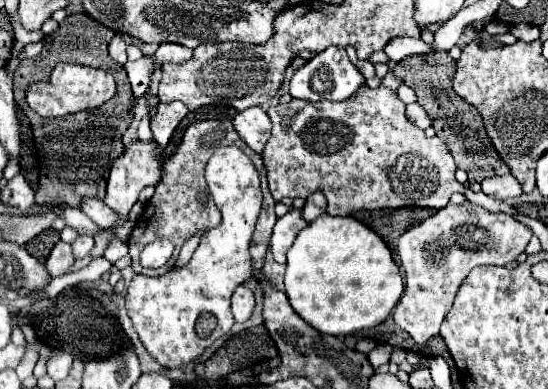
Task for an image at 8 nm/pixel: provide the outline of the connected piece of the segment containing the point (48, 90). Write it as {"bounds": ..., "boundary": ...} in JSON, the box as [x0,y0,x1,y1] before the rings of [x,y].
{"bounds":[26,62,116,118],"boundary":[[[60,62],[54,66],[48,82],[38,82],[38,84],[28,86],[26,102],[40,116],[64,118],[64,116],[82,112],[84,106],[86,106],[86,110],[94,110],[96,106],[102,106],[104,102],[108,102],[114,94],[116,94],[116,82],[114,82],[112,74],[108,74],[106,70],[80,66],[80,64],[72,64],[72,62]]]}

